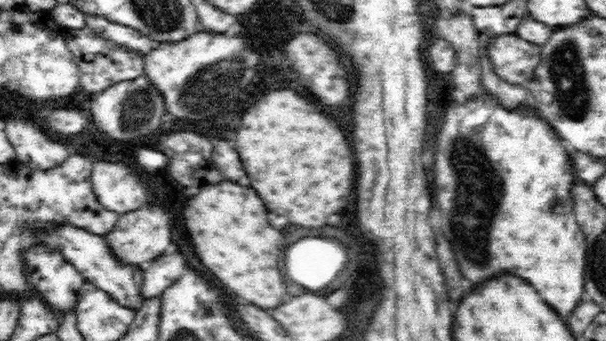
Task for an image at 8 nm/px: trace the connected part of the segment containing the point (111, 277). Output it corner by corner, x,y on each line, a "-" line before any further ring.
53,224
52,228
45,228
32,237
31,248
41,247
41,245
56,249
63,255
63,260
73,265
83,278
109,293
114,300
126,308
133,308
133,311
136,311
145,301
143,293
140,293
143,277
140,267
125,266
125,263
121,263
120,259
112,253
111,246
104,236
89,233
71,224

